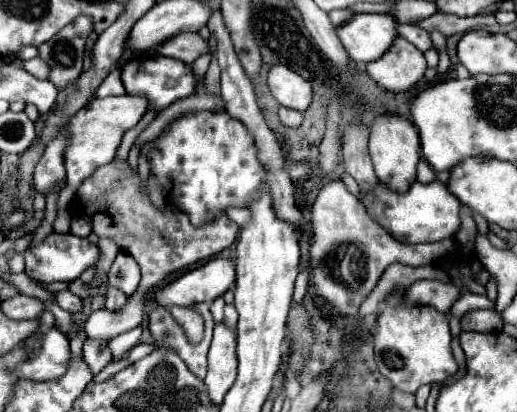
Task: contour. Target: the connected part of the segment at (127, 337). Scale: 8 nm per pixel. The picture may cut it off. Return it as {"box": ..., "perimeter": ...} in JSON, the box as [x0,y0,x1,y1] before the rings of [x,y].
{"box":[108,326,142,360],"perimeter":[[[138,326],[138,328],[132,328],[132,330],[128,330],[128,332],[122,332],[122,334],[116,336],[114,340],[110,340],[110,342],[108,342],[108,348],[112,350],[112,358],[120,360],[126,352],[130,352],[130,350],[138,344],[140,336],[142,336],[142,328]]]}

